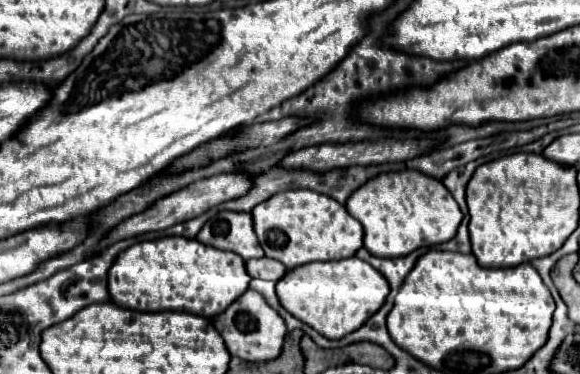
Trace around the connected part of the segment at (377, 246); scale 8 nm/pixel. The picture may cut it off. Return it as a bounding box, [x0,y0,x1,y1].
[346,169,462,257]

